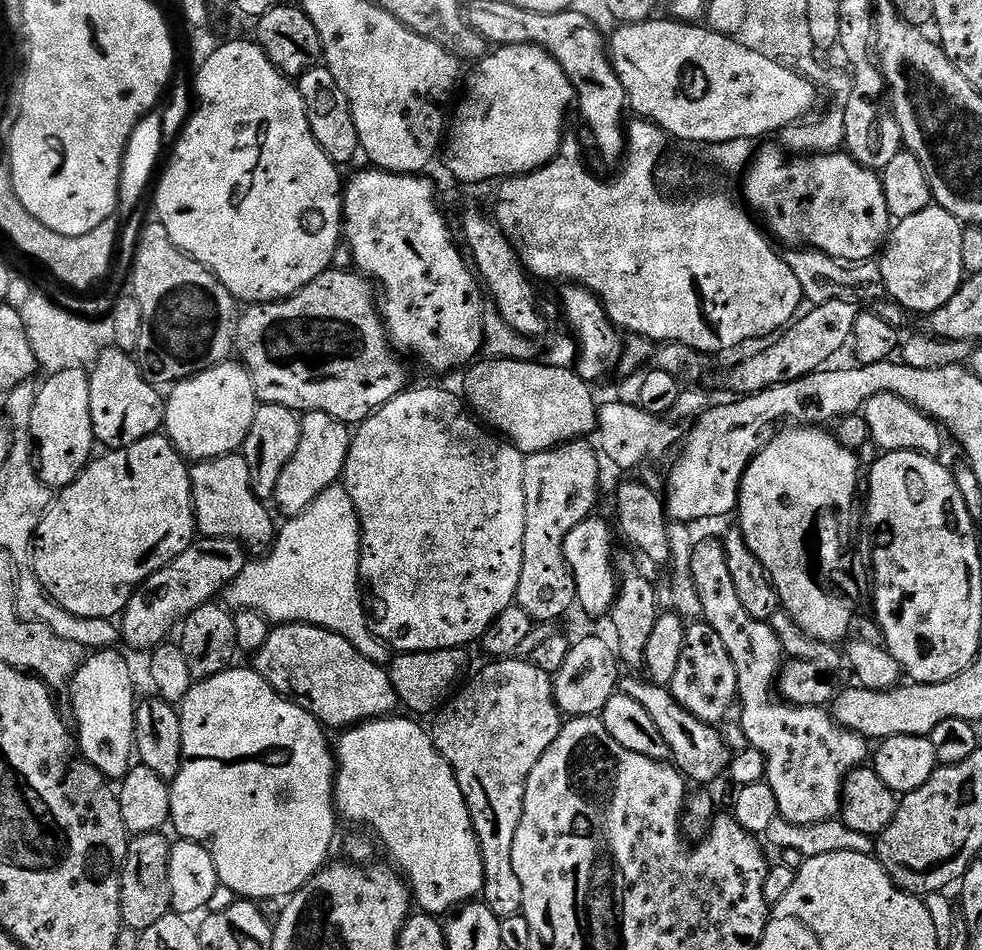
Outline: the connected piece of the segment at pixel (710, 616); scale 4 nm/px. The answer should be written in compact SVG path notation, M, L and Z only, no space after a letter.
M700 538L695 541L691 571L699 601L702 602L703 623L710 625L718 633L718 638L722 638L727 652L730 653L730 662L734 662L734 670L738 674L740 728L748 739L747 747L758 750L762 758L766 758L764 780L770 790L774 790L774 802L778 802L779 817L798 826L814 826L816 823L837 819L840 815L840 800L844 797L844 779L856 768L863 768L869 763L870 741L865 736L842 727L828 708L797 708L795 704L785 702L774 691L786 660L778 642L778 634L774 634L769 621L750 618L750 614L746 614L742 607L742 602L738 602L738 590L734 590L730 570L726 570L726 552L719 539Z

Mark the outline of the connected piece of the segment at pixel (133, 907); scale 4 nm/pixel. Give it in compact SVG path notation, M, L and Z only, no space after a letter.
M163 831L147 832L132 836L128 842L124 865L118 873L120 878L120 919L123 927L142 934L158 918L172 912L170 898L170 850L172 844Z

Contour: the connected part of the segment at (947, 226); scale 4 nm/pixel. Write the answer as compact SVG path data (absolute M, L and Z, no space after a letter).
M939 206L918 210L918 214L899 221L889 231L878 260L885 293L912 314L927 314L946 306L966 279L962 262L963 233L960 221Z

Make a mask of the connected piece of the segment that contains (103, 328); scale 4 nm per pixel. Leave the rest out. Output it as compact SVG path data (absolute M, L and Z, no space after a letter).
M34 292L20 310L20 317L31 349L34 350L37 365L42 372L45 371L45 375L80 369L85 364L95 363L97 357L113 345L114 320L111 316L103 318L76 316L58 307L47 295L44 296L40 295L40 292Z

